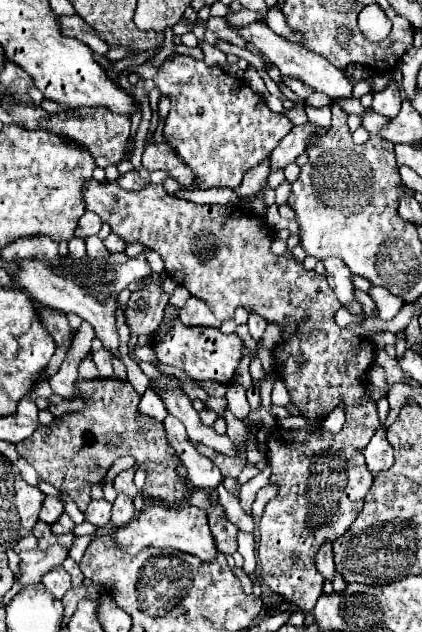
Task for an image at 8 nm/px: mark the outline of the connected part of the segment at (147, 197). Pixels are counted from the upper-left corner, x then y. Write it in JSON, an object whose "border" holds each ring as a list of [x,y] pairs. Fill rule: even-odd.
{"border":[[[93,178],[87,180],[83,198],[87,210],[95,212],[103,222],[107,222],[123,242],[139,242],[145,248],[155,250],[165,262],[165,272],[177,284],[185,286],[191,296],[205,300],[221,322],[233,320],[235,308],[245,308],[249,314],[259,314],[265,318],[265,322],[275,322],[279,326],[281,342],[275,346],[273,354],[275,368],[285,382],[291,404],[295,404],[299,414],[307,418],[307,426],[297,430],[275,426],[267,438],[267,460],[271,464],[269,482],[277,484],[279,488],[277,496],[267,502],[265,514],[259,520],[257,554],[261,564],[261,580],[287,602],[295,604],[303,612],[311,612],[323,588],[323,576],[315,568],[315,554],[325,542],[333,542],[343,532],[347,532],[363,508],[363,498],[373,484],[373,474],[367,470],[361,454],[379,428],[375,400],[371,400],[367,386],[363,384],[367,380],[367,368],[371,368],[375,358],[373,342],[355,336],[335,324],[335,312],[343,304],[339,304],[331,292],[325,276],[319,276],[313,270],[305,270],[303,264],[297,262],[291,254],[271,254],[271,242],[275,238],[271,226],[261,216],[257,218],[253,212],[245,210],[241,204],[201,206],[167,194],[161,184],[149,184],[145,190],[129,192],[123,190],[117,182],[97,182]],[[339,404],[345,404],[345,424],[337,434],[325,432],[323,436],[323,420]]]}

